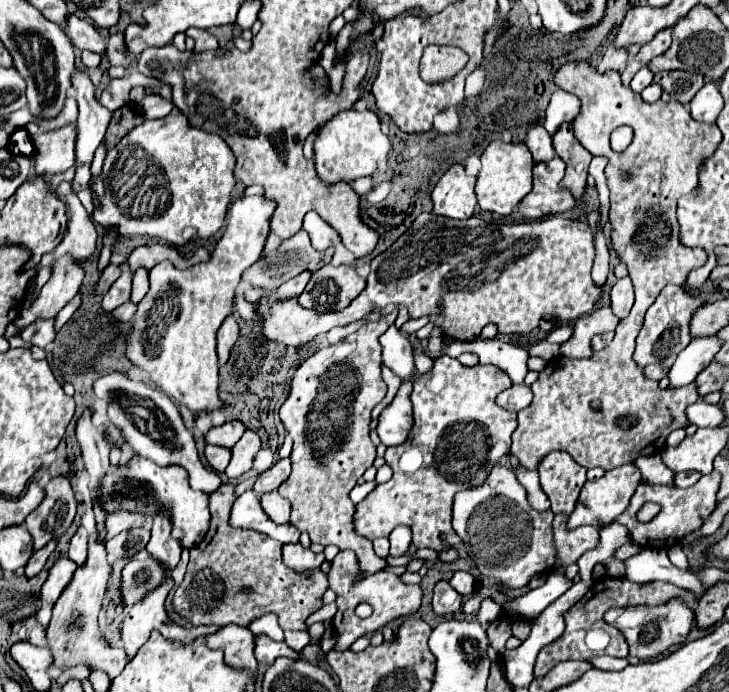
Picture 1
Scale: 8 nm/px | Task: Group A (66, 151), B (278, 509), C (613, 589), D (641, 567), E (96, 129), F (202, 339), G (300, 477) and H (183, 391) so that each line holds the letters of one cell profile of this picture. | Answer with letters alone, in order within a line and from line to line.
A
B
C
D
E
F H
G

